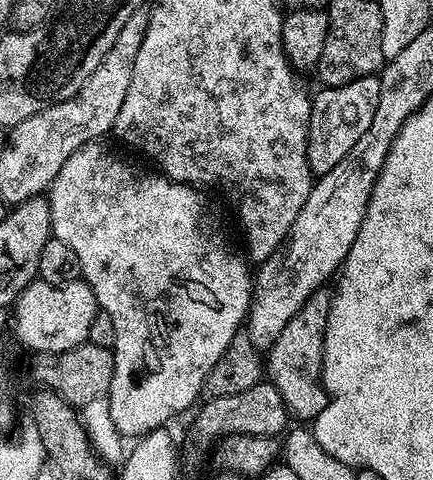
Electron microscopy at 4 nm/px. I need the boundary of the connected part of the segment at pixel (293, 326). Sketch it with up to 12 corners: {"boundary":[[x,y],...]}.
{"boundary":[[320,290],[266,349],[288,413],[325,410],[323,343],[332,293]]}

